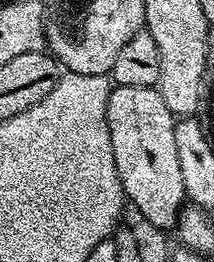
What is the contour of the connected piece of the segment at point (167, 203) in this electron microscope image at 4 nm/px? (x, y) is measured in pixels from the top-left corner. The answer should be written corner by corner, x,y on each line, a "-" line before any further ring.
115,86
108,97
108,133
112,137
112,157
116,157
116,173
120,177
123,196
129,206
140,209
152,225
170,229
178,222
178,216
187,202
184,189
184,177
180,174
180,161
176,154
176,133
174,124
176,116
164,105
164,97
160,97
157,87

